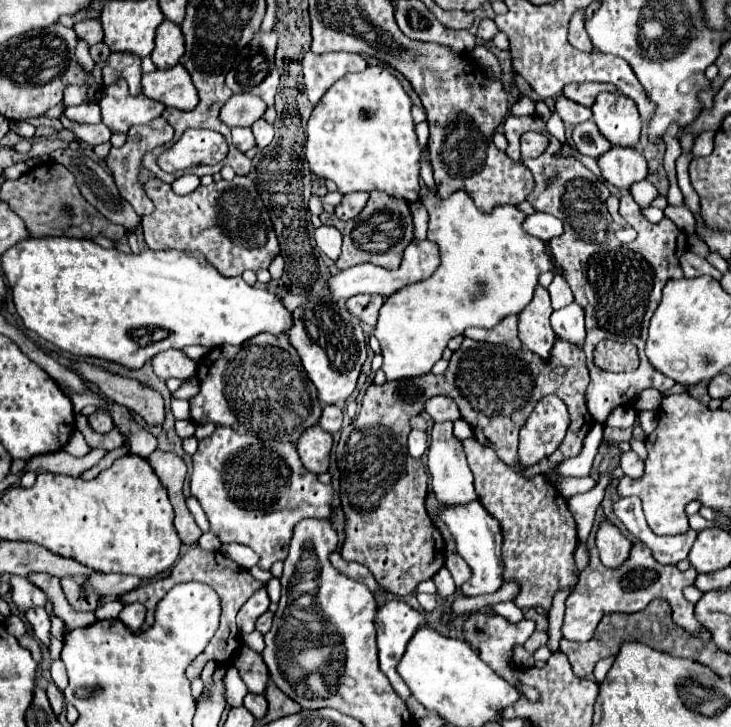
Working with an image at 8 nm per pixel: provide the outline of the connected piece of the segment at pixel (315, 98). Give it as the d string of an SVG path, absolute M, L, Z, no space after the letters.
M306 53L302 59L304 71L304 87L310 103L318 103L322 95L346 73L364 71L366 61L362 55L356 53Z

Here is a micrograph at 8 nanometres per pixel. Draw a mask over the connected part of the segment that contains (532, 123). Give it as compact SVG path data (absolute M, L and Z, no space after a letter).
M508 115L504 123L504 135L508 139L508 149L506 149L506 155L514 161L520 161L520 135L526 133L526 131L538 131L542 135L550 135L546 131L546 125L530 115L530 117L514 117L514 115Z

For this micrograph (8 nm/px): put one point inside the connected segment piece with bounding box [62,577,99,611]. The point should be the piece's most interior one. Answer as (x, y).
(74, 595)

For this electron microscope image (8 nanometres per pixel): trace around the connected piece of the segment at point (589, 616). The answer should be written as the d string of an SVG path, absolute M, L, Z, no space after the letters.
M634 543L632 545L632 555L624 567L618 571L608 571L600 559L598 559L598 549L590 551L590 563L588 567L580 573L576 587L566 599L566 615L564 615L564 625L562 625L562 635L570 641L590 641L600 619L608 613L636 613L642 611L652 599L664 599L672 607L672 619L676 625L684 627L686 631L700 635L700 639L710 639L710 633L696 623L694 617L694 605L688 603L682 595L682 589L686 585L692 585L696 579L696 569L690 567L688 571L680 571L676 565L660 565L648 547L644 543Z

